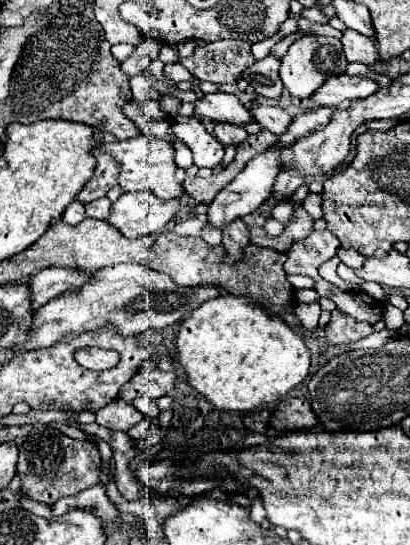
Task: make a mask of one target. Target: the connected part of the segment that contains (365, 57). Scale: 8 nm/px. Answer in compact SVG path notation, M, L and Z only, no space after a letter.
M345 30L343 32L343 50L345 50L345 58L349 62L361 62L361 64L367 64L367 66L373 66L373 64L379 64L379 50L377 50L377 44L373 40L369 40L367 36L361 36L359 32L355 30Z

